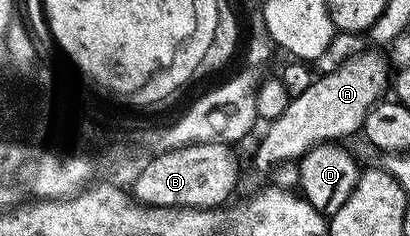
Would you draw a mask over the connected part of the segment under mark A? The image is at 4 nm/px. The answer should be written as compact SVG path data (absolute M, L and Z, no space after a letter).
M370 52L339 64L326 75L318 74L304 93L290 98L287 109L266 126L269 128L253 155L253 163L259 170L265 171L292 159L293 162L300 160L312 147L341 141L339 139L345 139L356 131L358 134L364 128L367 113L376 103L382 102L384 95L381 94L391 87L391 71L389 75L389 67L381 56L384 54Z

